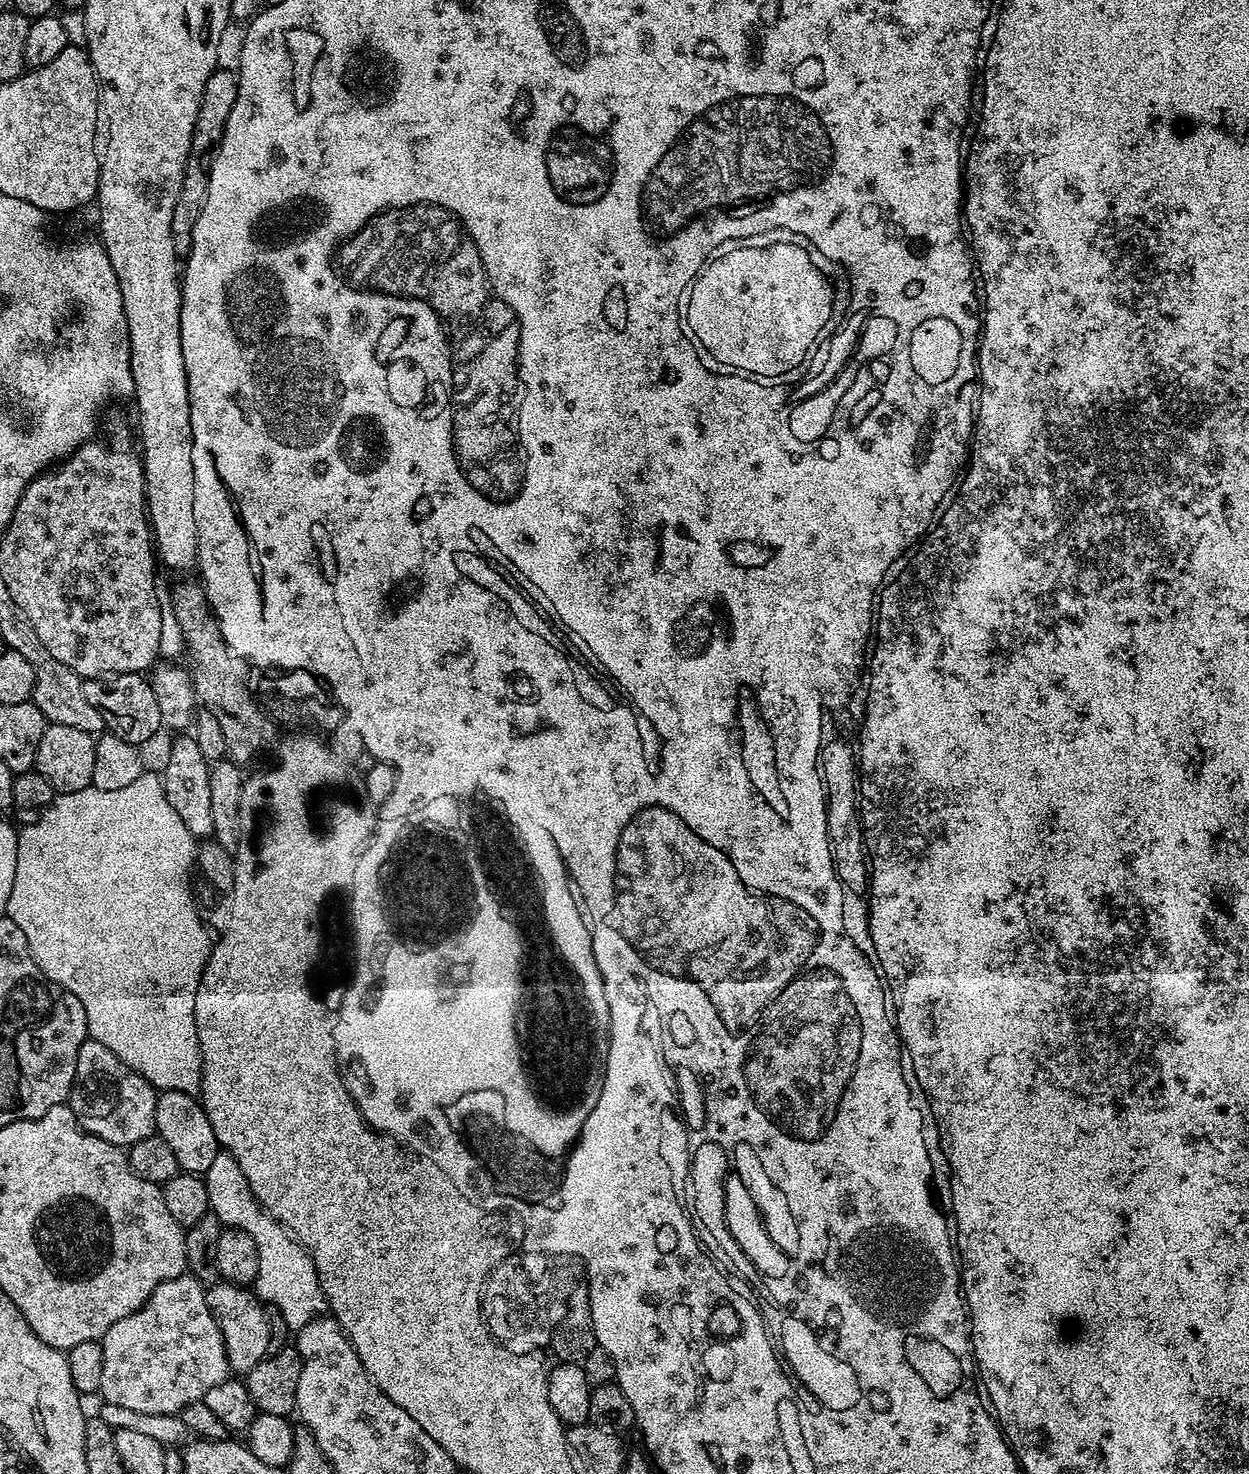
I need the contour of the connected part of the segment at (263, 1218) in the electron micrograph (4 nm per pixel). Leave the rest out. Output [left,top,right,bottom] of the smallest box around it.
[202,1154,326,1330]

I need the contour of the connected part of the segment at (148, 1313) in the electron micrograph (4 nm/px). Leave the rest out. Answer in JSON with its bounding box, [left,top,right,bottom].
[99,1274,230,1414]

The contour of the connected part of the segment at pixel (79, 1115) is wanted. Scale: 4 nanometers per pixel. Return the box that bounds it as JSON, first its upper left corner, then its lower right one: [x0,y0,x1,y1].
[70,1038,157,1148]

